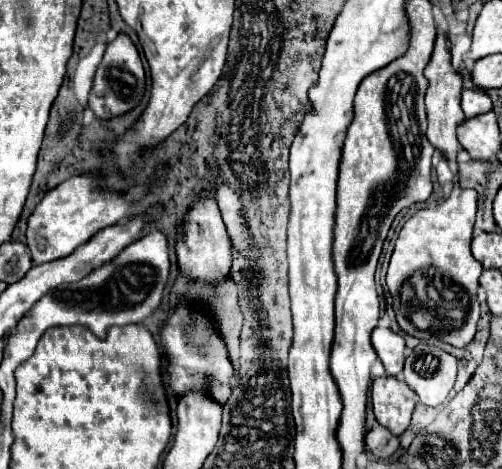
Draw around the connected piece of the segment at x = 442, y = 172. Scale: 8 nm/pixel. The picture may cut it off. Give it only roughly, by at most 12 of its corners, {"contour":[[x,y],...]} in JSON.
{"contour":[[445,158],[435,166],[437,180],[441,186],[453,182]]}

